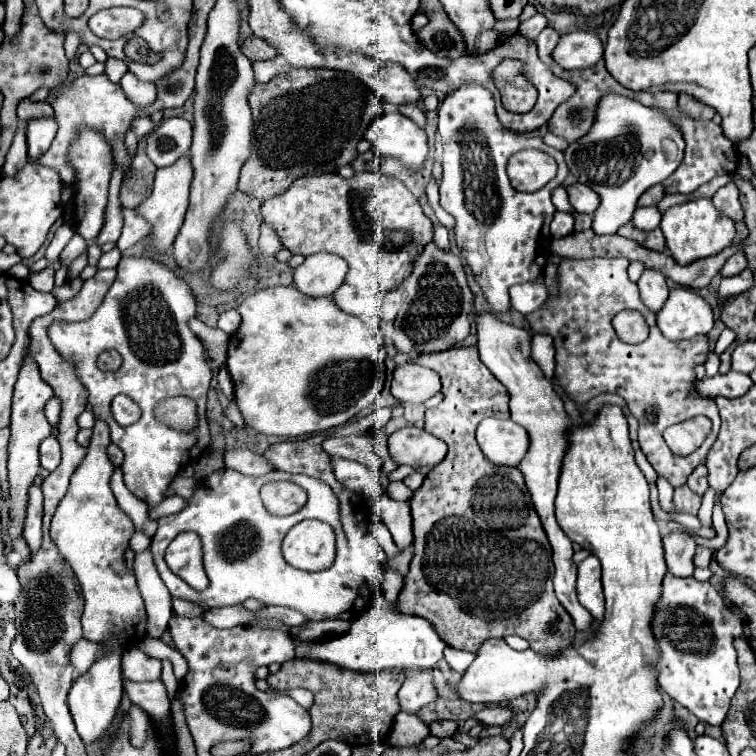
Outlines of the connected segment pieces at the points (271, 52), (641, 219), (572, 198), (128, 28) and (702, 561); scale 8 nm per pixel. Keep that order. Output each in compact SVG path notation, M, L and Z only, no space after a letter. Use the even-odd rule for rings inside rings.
M249 36L241 44L241 52L251 61L273 60L275 58L275 48L271 48L271 44L267 44L265 40L259 40L257 36Z
M645 206L645 208L637 208L631 220L639 230L655 230L661 222L661 212L657 210L657 206Z
M575 182L575 184L567 186L567 194L569 194L569 202L575 212L593 214L599 206L599 196L587 184Z
M111 8L101 10L89 20L89 28L100 38L116 40L120 37L127 37L144 20L143 14L134 8Z
M697 546L695 566L697 566L697 568L709 568L713 554L715 554L715 550L711 550L711 548L707 548L707 546Z

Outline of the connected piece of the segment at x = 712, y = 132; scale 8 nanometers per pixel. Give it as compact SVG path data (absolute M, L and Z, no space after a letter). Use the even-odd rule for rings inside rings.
M647 92L647 106L657 106L657 108L665 110L665 112L671 116L671 120L681 126L683 136L685 136L685 142L687 142L685 158L683 158L681 166L677 168L677 172L675 172L671 178L667 178L667 180L663 182L667 194L677 194L677 192L679 192L679 194L691 194L691 192L695 192L701 184L709 182L713 176L723 174L723 172L733 172L733 170L735 170L735 166L737 166L737 160L733 158L735 148L733 148L733 144L723 136L721 126L713 124L711 120L705 120L705 122L703 122L703 120L691 120L691 116L687 116L687 114L679 108L677 94L675 94L675 92L655 92L655 94Z

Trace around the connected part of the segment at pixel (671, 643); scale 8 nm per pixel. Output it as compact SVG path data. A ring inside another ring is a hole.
M671 572L663 578L663 596L655 604L651 630L659 646L657 682L681 706L689 708L701 722L721 726L731 698L739 688L737 652L733 640L743 636L745 620L729 610L723 594L709 582L677 578Z

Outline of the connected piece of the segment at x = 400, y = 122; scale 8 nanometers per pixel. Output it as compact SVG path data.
M384 103L383 114L367 130L367 138L377 152L395 156L407 170L419 172L429 154L427 134L415 122L407 120L397 106Z

